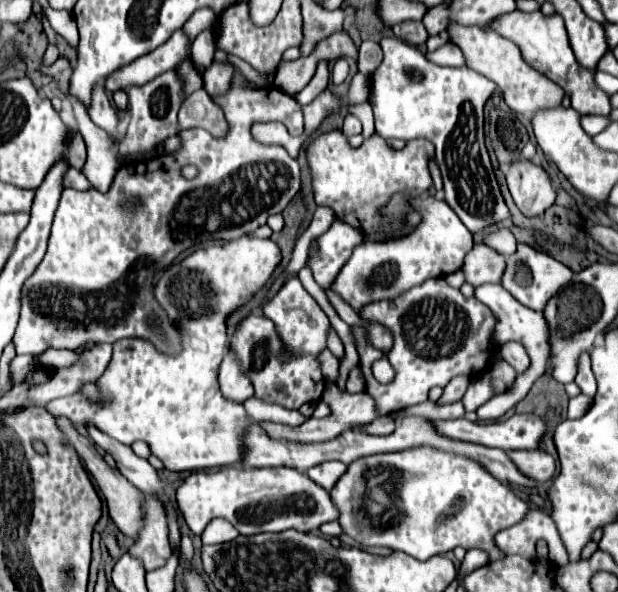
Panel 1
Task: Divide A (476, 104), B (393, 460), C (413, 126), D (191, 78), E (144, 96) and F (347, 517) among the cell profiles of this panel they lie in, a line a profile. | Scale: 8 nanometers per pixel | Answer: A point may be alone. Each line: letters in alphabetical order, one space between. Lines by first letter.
A C
B F
D
E

